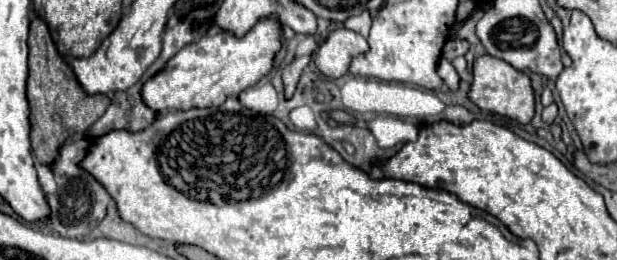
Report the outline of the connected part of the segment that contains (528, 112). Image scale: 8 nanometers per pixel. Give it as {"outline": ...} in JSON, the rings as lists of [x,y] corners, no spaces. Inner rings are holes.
{"outline":[[[484,54],[474,62],[474,80],[470,88],[470,100],[480,108],[500,116],[508,116],[520,124],[528,124],[534,116],[534,92],[530,78],[522,72],[516,72],[504,60]]]}

